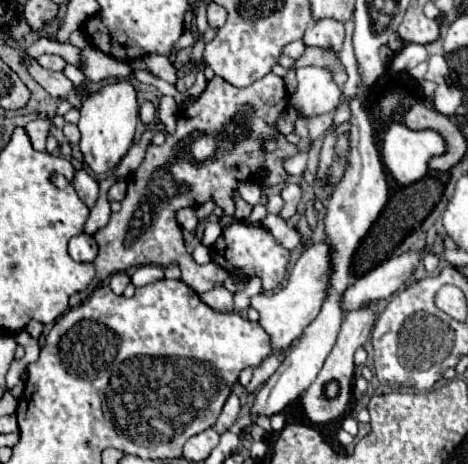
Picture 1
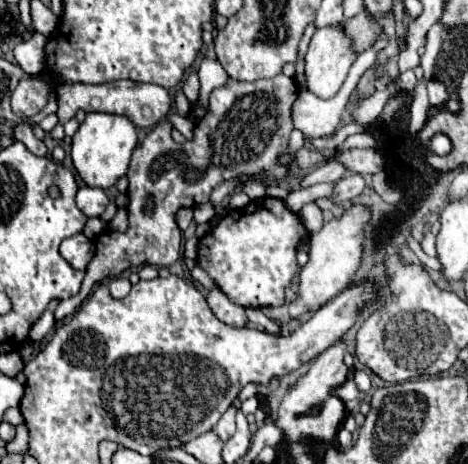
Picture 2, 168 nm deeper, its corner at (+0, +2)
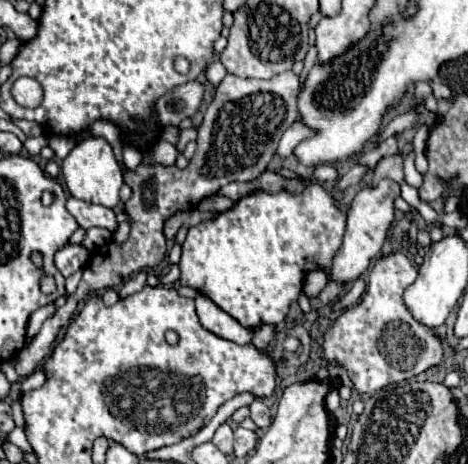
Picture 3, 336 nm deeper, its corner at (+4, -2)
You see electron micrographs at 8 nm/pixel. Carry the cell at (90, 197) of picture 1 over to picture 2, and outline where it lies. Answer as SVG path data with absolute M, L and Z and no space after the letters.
M83 185L77 191L77 207L87 215L87 217L101 217L105 207L109 205L109 197L105 195L103 189L93 189Z

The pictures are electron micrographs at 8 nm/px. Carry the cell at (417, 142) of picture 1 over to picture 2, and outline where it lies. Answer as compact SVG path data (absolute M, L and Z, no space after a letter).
M441 133L435 135L435 137L431 139L427 151L433 151L433 153L437 153L437 155L447 155L447 153L451 151L451 141L449 141L449 137L445 137L445 135L441 135Z

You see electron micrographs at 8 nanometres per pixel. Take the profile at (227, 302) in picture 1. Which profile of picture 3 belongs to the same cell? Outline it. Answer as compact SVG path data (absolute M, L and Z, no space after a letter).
M199 293L195 297L195 309L197 309L201 325L207 331L211 331L211 333L215 333L215 335L219 335L223 339L235 341L239 345L245 345L245 343L251 341L253 331L247 329L247 327L243 327L237 319L233 319L231 315L227 315L223 309L219 309L209 297L205 297L205 295Z

